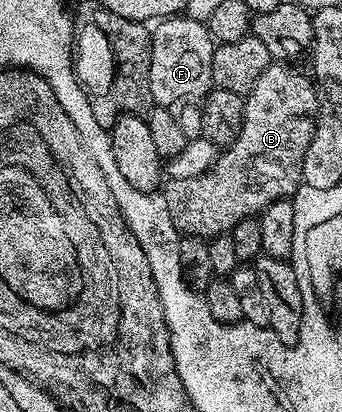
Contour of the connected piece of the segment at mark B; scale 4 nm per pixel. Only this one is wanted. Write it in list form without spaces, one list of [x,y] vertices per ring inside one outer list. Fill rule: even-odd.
[[[271,63],[244,99],[243,125],[237,138],[220,151],[213,167],[200,176],[168,179],[162,185],[161,191],[169,206],[169,214],[180,233],[204,238],[230,233],[239,222],[258,217],[273,202],[291,198],[303,183],[303,159],[315,133],[318,110],[319,94],[312,77],[308,73],[306,76],[298,72],[290,63]]]

